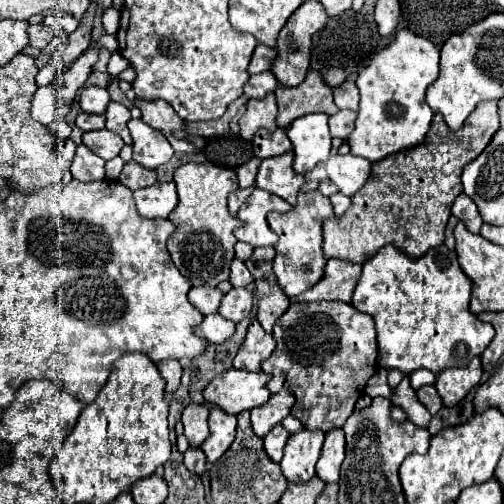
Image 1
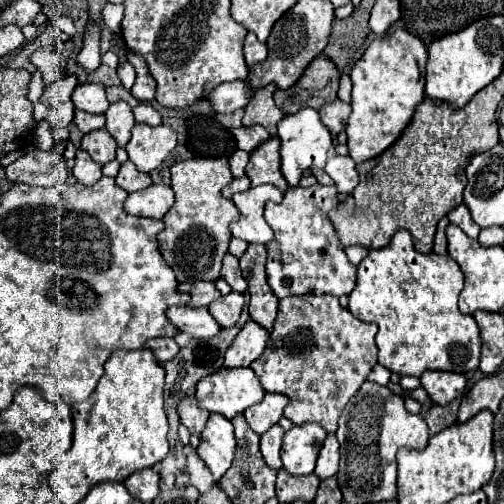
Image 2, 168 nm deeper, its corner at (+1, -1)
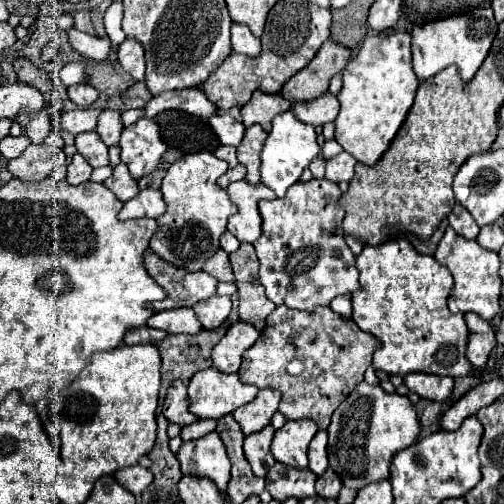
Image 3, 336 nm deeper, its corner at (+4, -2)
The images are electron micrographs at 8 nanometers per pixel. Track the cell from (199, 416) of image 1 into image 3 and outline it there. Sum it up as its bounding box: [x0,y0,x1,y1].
[162,381,198,425]

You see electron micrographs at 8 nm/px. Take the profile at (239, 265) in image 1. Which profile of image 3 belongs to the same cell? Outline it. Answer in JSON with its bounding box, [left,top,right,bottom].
[204,249,234,283]

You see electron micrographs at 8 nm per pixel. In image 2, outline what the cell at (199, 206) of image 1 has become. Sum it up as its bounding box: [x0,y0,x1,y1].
[157,158,239,282]

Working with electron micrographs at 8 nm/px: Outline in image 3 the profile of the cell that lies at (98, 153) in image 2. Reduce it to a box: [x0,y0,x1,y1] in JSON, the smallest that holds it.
[76,131,108,167]

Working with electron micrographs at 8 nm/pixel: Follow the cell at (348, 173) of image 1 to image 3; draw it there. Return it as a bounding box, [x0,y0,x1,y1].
[324,151,356,183]

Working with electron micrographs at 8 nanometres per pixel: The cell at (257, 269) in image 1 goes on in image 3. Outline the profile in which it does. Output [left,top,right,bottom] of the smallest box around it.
[230,243,276,331]

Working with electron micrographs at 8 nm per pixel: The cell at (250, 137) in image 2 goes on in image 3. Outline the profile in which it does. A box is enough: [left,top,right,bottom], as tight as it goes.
[206,113,244,147]

